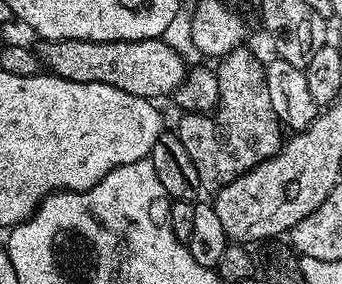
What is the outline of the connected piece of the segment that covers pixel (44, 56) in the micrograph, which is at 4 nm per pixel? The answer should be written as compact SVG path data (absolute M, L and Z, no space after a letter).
M160 38L151 40L131 40L130 42L96 42L95 40L59 40L51 42L41 40L36 43L37 57L46 71L52 72L63 80L71 80L79 84L107 84L111 88L119 88L123 92L131 92L131 96L158 100L164 94L176 95L183 84L187 73L187 63Z

